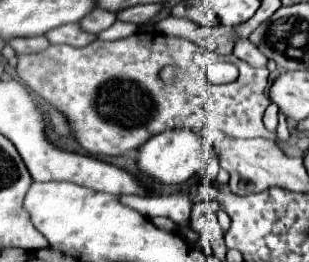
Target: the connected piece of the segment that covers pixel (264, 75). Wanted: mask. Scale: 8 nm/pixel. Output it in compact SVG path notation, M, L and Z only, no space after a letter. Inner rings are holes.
M134 33L134 35L128 35L128 37L118 39L118 41L100 41L100 39L96 39L94 43L90 43L88 47L82 47L82 49L70 47L70 45L50 45L46 51L36 53L36 55L18 55L16 71L18 71L18 77L20 77L34 93L38 93L42 99L46 99L48 103L52 103L58 111L62 111L62 113L68 117L70 127L72 127L72 131L74 131L74 135L76 135L76 139L78 139L78 143L80 143L90 155L94 155L94 157L98 157L98 155L122 155L122 153L126 153L126 151L130 151L130 149L138 149L142 143L146 143L146 141L148 141L152 135L156 135L156 133L162 133L162 131L168 131L168 129L184 129L184 127L190 129L190 127L200 127L200 125L220 127L220 131L224 131L224 133L228 133L228 135L232 135L232 137L244 137L244 139L248 139L248 137L266 137L266 139L274 139L274 141L278 143L276 135L270 133L270 131L264 127L264 123L262 123L262 113L264 113L264 109L270 105L268 97L264 95L266 83L268 83L268 67L250 67L248 63L242 63L242 61L240 61L238 57L234 57L234 55L226 55L226 57L224 57L224 55L214 55L212 51L200 49L198 45L194 45L194 43L186 41L186 39L178 39L178 37L172 37L172 35L162 35L162 33L152 33L152 35L150 35L150 33ZM216 61L234 63L234 65L238 67L238 71L240 71L238 79L232 81L232 83L226 83L226 85L212 85L212 83L206 79L206 67L208 67L210 63L216 63ZM166 65L178 65L178 77L176 77L176 81L174 81L172 85L170 85L170 83L164 83L162 77L160 77L160 71L162 71Z

